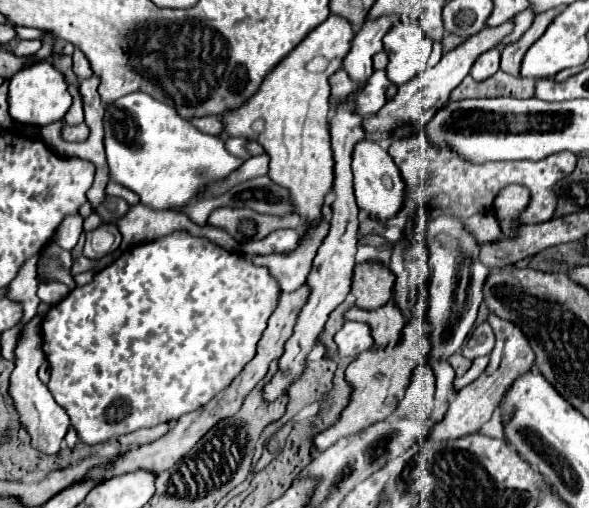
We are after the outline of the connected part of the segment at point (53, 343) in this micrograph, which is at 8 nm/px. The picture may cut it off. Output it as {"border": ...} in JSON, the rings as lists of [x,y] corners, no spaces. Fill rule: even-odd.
{"border":[[[175,232],[175,234],[159,238],[155,242],[135,246],[135,248],[123,252],[113,264],[103,268],[99,274],[95,274],[93,282],[75,288],[73,292],[69,292],[69,296],[65,300],[51,306],[51,310],[43,318],[43,322],[41,322],[43,352],[47,356],[49,370],[51,370],[51,380],[47,386],[55,398],[55,402],[67,410],[71,426],[77,430],[77,436],[81,438],[81,442],[85,442],[89,446],[103,444],[111,438],[135,432],[139,428],[151,428],[161,422],[177,420],[183,414],[207,404],[219,390],[229,386],[229,382],[243,370],[243,366],[247,362],[253,360],[255,346],[257,346],[263,330],[267,328],[267,318],[275,310],[281,294],[283,292],[281,292],[277,280],[269,274],[267,268],[257,268],[251,262],[243,260],[239,254],[231,254],[231,252],[211,244],[205,238],[193,238],[187,232]]]}

